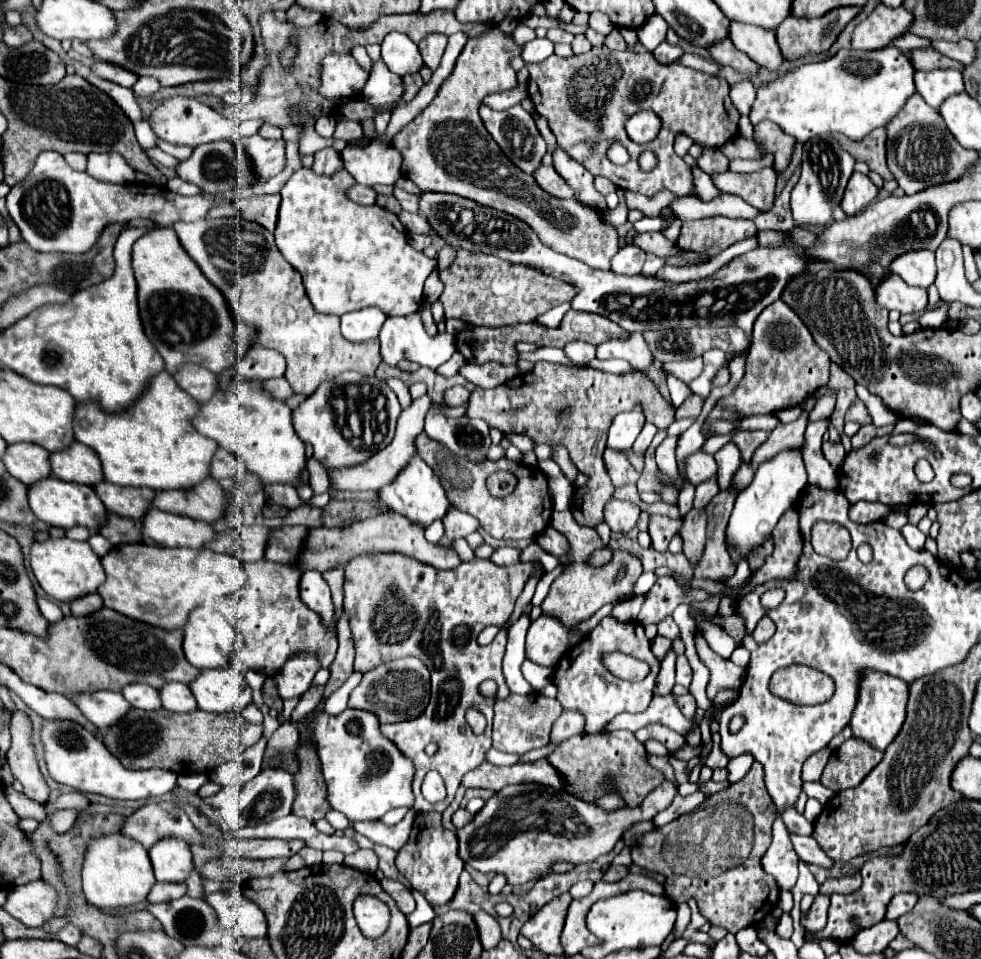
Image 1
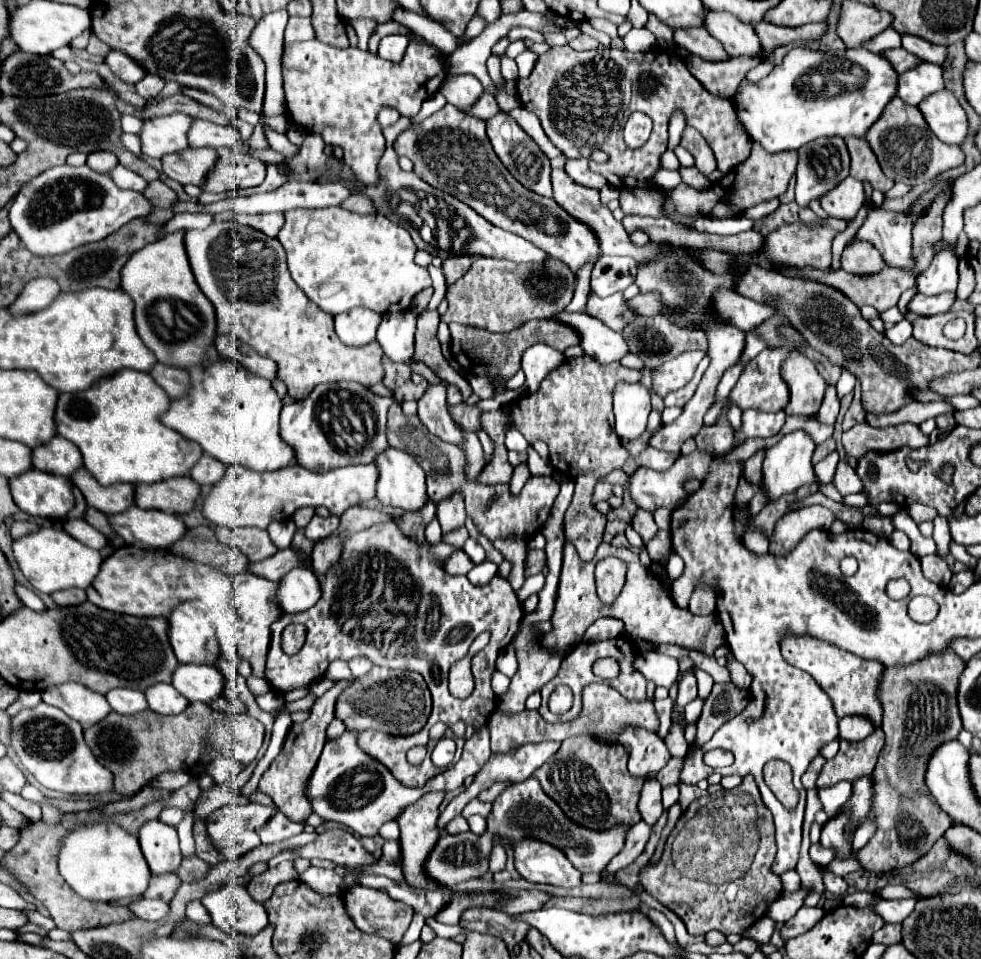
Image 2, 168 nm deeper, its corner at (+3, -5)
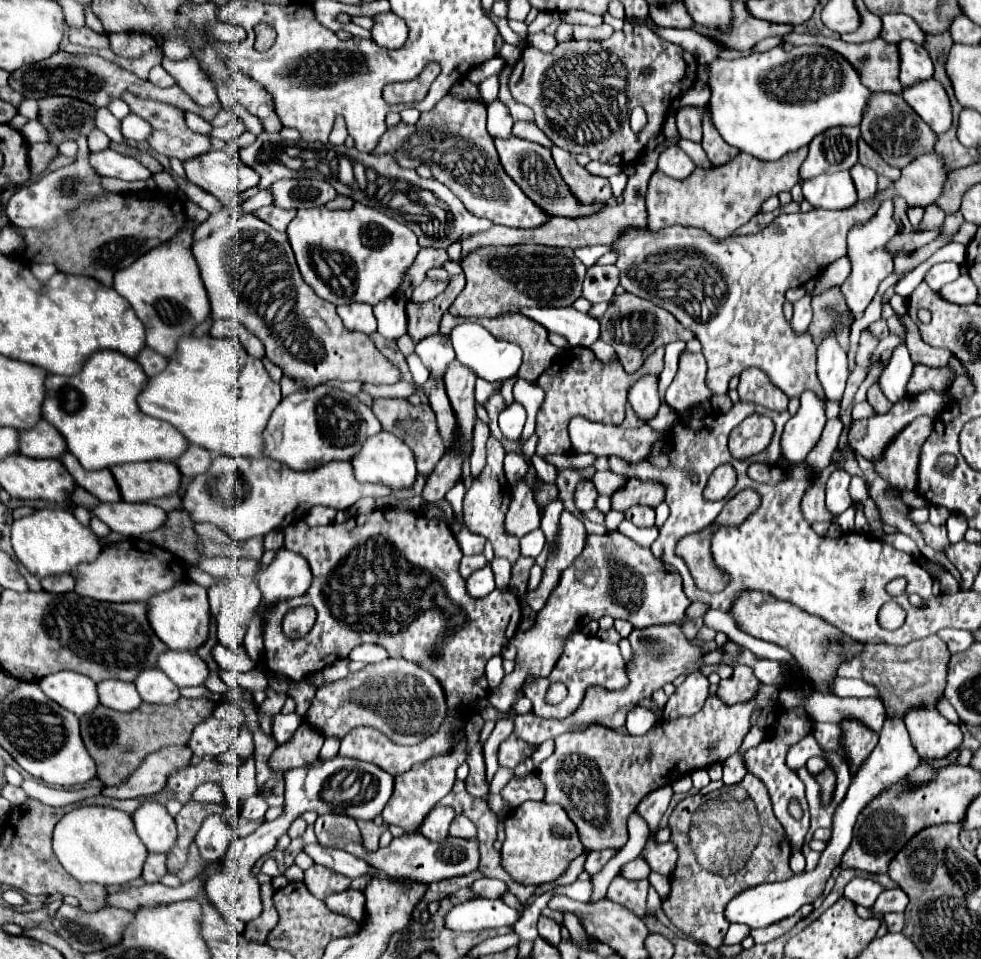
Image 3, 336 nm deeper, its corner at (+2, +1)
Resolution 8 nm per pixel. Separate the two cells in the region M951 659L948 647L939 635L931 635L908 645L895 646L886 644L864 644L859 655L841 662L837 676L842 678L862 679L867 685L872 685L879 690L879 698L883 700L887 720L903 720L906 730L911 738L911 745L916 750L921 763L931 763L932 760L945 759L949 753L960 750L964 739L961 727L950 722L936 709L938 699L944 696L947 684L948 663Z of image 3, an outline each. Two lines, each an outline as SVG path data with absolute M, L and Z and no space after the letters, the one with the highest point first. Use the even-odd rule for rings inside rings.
M937 634L903 646L864 644L859 655L841 662L837 676L862 679L867 685L876 687L883 700L886 719L904 720L909 710L923 706L936 708L938 699L944 696L950 659L948 647Z
M935 707L909 710L903 721L921 763L945 759L949 753L960 750L964 739L961 727L943 717Z

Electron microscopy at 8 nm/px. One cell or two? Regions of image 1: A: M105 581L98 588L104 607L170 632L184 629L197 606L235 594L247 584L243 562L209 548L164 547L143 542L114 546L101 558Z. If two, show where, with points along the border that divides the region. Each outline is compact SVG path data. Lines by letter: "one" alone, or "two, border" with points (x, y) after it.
A: one

